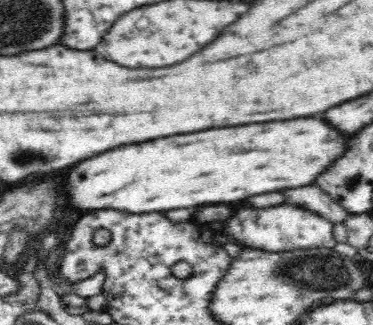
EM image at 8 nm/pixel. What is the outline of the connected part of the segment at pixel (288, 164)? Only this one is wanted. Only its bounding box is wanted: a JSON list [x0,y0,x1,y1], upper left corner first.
[67,118,351,214]

